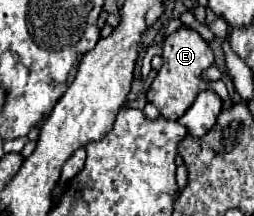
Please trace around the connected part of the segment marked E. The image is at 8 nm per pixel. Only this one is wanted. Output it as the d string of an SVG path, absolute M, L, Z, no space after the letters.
M181 28L173 34L169 34L163 42L163 66L161 70L157 72L155 80L151 82L149 90L147 90L147 100L151 104L155 104L161 112L163 118L167 120L177 120L185 114L185 110L195 102L197 94L203 90L203 88L211 88L215 90L221 98L229 98L229 92L225 88L223 82L205 82L201 78L201 72L213 64L213 50L209 48L209 44L201 38L199 32L191 30L191 28Z

